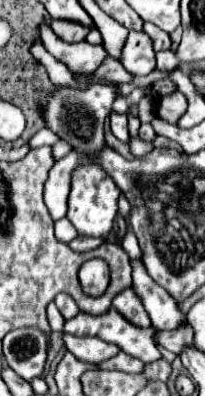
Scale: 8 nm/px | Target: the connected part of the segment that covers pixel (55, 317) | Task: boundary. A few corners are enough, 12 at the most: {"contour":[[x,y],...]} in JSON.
{"contour":[[53,302],[47,306],[51,330],[61,332],[65,318]]}

